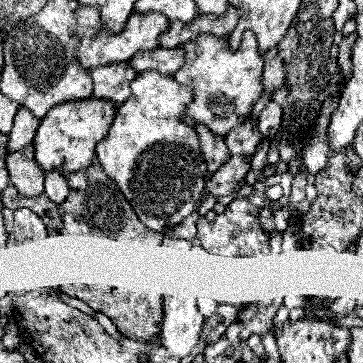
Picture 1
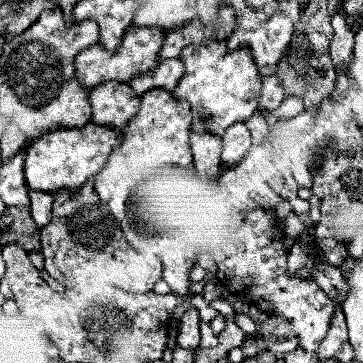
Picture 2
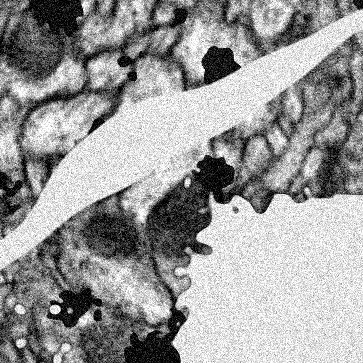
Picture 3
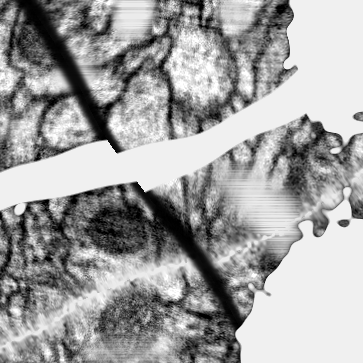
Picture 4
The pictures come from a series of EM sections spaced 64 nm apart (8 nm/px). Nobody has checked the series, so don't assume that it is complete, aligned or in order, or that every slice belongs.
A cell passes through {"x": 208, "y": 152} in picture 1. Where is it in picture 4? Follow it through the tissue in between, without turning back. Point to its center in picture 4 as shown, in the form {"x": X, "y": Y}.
{"x": 186, "y": 127}

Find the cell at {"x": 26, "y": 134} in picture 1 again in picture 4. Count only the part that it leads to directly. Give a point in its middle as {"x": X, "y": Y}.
{"x": 21, "y": 99}

